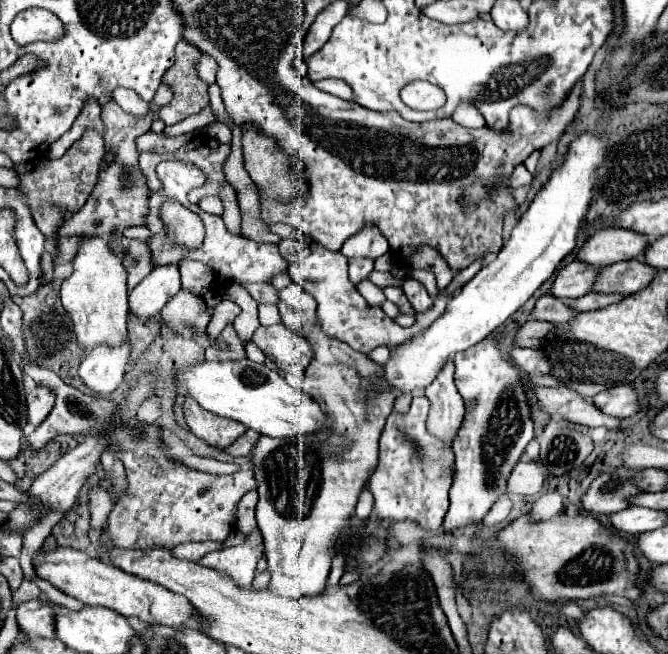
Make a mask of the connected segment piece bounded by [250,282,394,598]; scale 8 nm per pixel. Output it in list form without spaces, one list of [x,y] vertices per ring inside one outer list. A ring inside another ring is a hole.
[[[296,282],[278,290],[276,306],[282,324],[312,346],[312,360],[306,368],[302,390],[324,408],[328,428],[334,430],[328,432],[328,428],[324,428],[324,432],[316,432],[316,436],[296,440],[258,438],[250,454],[260,494],[256,518],[266,544],[270,570],[268,590],[286,598],[316,598],[326,588],[332,546],[348,526],[358,496],[378,464],[378,440],[392,412],[394,396],[388,396],[388,388],[384,388],[379,364],[340,340],[328,340],[316,320],[316,300]],[[370,378],[382,392],[366,398],[364,386]],[[340,436],[352,440],[352,448],[348,448],[344,456],[336,452]]]

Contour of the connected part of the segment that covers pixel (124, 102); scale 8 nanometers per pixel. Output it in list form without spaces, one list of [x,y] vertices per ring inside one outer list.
[[[116,88],[114,90],[114,100],[128,112],[128,114],[134,114],[134,116],[144,116],[142,114],[142,108],[148,108],[148,104],[132,90],[128,88]]]

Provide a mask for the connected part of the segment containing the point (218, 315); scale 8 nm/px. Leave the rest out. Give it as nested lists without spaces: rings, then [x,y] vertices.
[[[222,300],[216,308],[212,309],[212,320],[208,324],[208,334],[218,336],[228,324],[234,322],[238,312],[240,312],[238,304],[234,304],[230,300]]]

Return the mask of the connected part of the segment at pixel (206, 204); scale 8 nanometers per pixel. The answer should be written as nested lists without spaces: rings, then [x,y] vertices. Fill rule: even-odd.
[[[204,198],[198,206],[200,206],[204,212],[214,214],[214,216],[222,216],[222,212],[224,212],[222,200],[216,200],[216,198]]]

